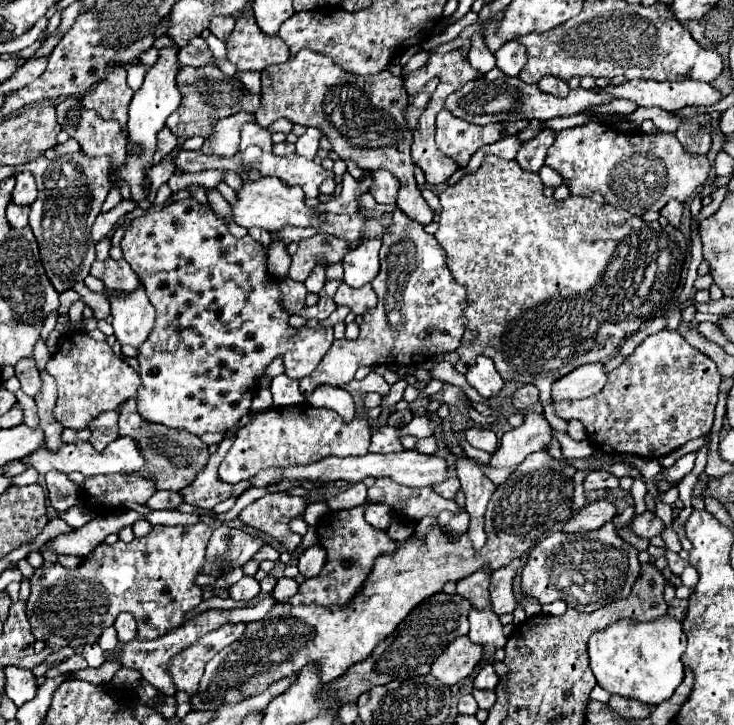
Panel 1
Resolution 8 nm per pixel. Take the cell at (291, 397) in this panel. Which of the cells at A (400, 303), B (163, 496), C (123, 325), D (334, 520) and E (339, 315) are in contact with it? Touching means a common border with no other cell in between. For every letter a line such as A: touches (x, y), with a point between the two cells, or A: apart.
A: touches (300, 390)
B: apart
C: apart
D: apart
E: apart

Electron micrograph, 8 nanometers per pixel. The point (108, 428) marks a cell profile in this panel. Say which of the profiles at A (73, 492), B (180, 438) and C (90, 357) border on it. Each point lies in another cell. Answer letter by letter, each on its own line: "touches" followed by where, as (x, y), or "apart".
A: apart
B: touches (117, 422)
C: touches (101, 413)

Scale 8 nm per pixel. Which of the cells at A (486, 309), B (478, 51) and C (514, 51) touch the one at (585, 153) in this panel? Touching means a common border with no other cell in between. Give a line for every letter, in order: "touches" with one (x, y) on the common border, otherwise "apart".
A: touches (608, 202)
B: apart
C: apart

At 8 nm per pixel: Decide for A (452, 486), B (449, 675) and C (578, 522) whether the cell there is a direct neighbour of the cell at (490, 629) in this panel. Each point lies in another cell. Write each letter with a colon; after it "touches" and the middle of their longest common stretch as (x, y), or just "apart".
A: apart
B: touches (474, 643)
C: apart

